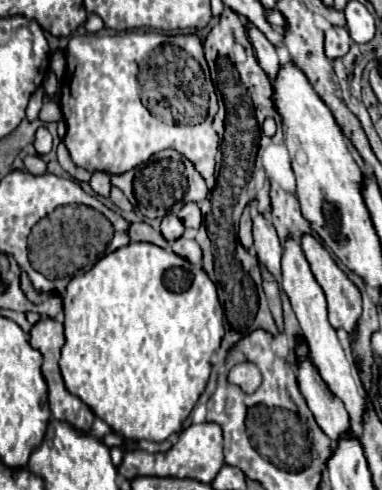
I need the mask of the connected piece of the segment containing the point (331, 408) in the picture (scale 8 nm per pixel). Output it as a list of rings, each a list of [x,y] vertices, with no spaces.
[[[306,344],[298,346],[300,354],[300,366],[298,366],[298,384],[300,392],[308,402],[308,408],[312,410],[318,426],[334,440],[338,442],[342,436],[352,432],[350,416],[342,404],[340,398],[336,398],[326,382],[320,378],[318,370],[314,368],[312,360],[308,358]]]

